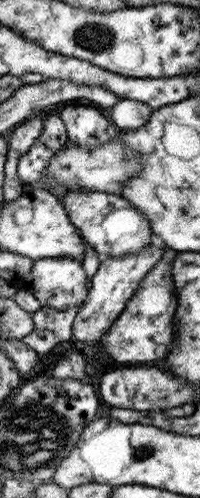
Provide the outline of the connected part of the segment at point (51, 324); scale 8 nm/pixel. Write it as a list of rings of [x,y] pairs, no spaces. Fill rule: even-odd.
[[[82,304],[57,310],[40,306],[31,315],[34,329],[26,337],[19,338],[38,355],[47,353],[55,345],[68,341],[72,336],[72,323]]]

